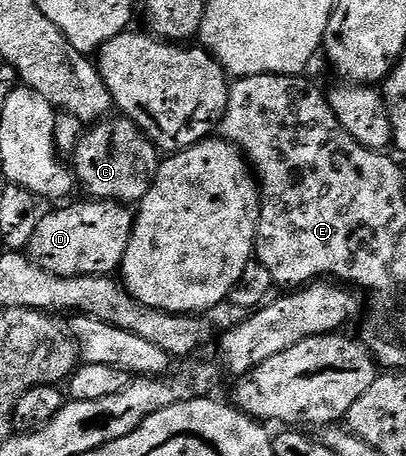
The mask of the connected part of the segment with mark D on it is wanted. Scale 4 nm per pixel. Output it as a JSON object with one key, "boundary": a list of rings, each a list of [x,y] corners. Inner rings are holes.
{"boundary":[[[88,199],[85,202],[85,205],[65,204],[53,208],[56,209],[53,213],[45,212],[41,216],[26,252],[38,267],[50,271],[50,275],[107,277],[119,270],[130,243],[133,210],[118,201]]]}

